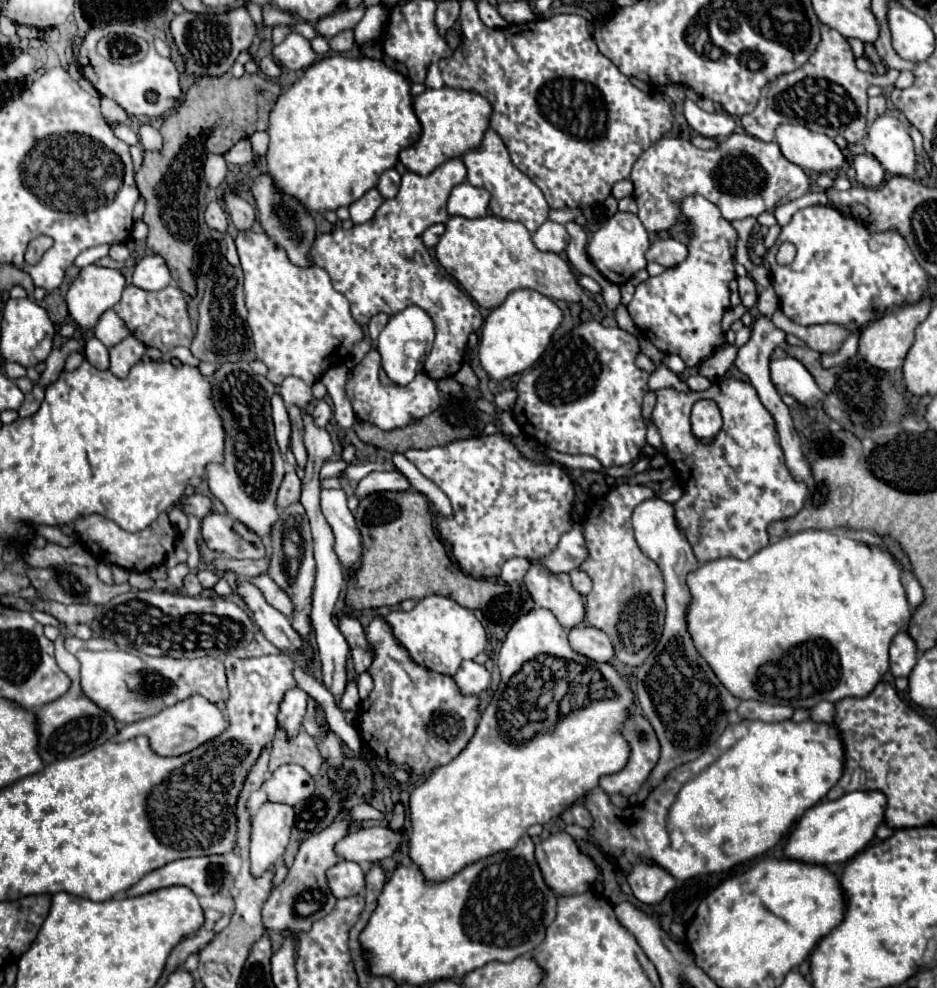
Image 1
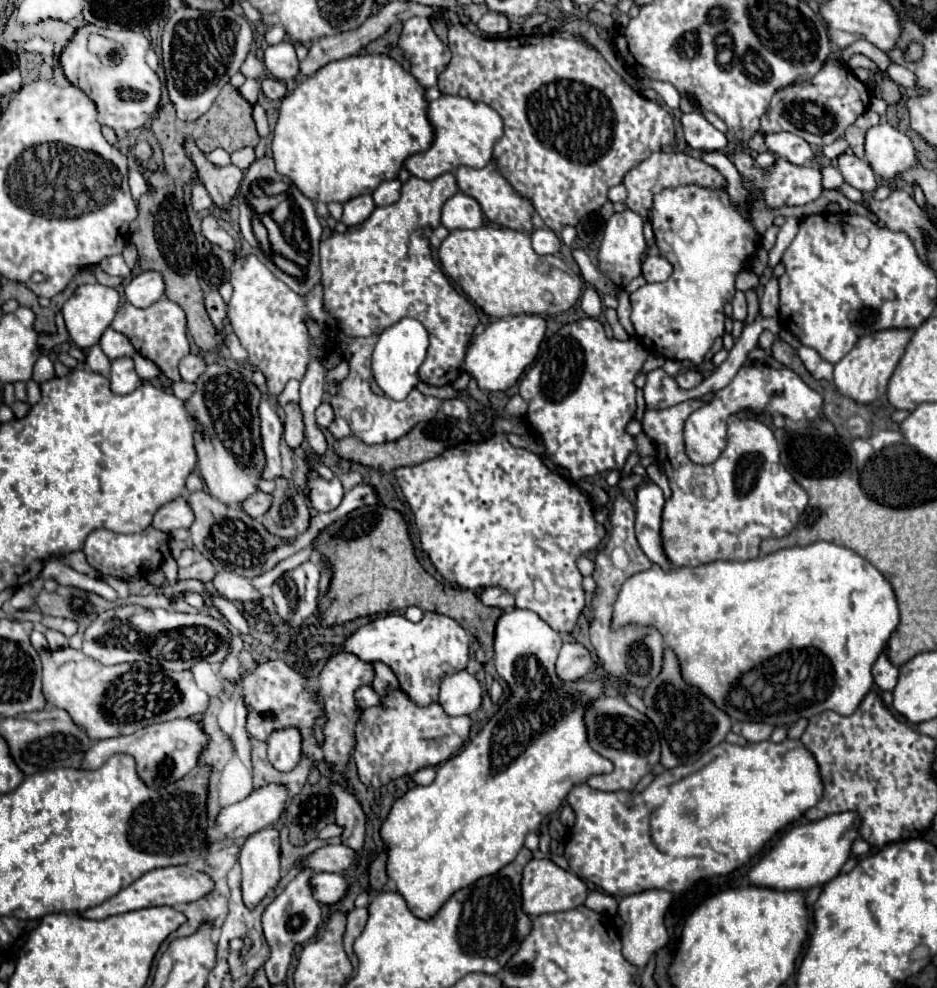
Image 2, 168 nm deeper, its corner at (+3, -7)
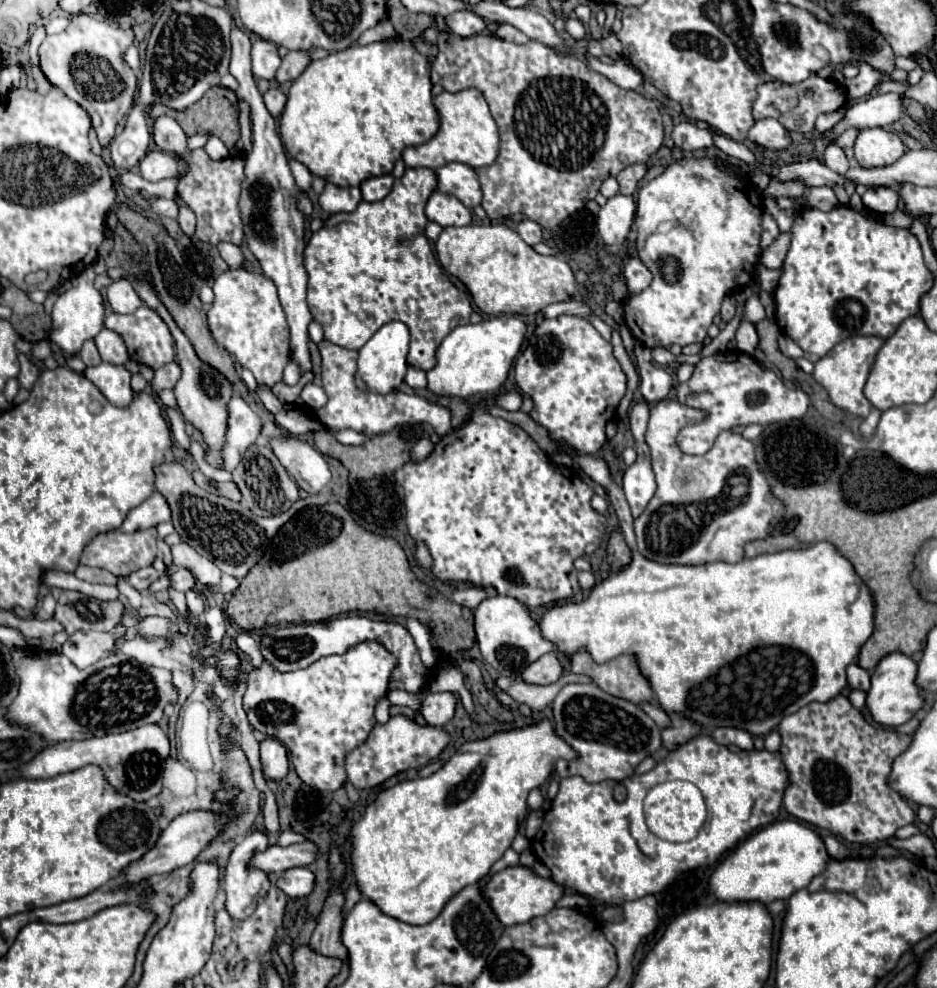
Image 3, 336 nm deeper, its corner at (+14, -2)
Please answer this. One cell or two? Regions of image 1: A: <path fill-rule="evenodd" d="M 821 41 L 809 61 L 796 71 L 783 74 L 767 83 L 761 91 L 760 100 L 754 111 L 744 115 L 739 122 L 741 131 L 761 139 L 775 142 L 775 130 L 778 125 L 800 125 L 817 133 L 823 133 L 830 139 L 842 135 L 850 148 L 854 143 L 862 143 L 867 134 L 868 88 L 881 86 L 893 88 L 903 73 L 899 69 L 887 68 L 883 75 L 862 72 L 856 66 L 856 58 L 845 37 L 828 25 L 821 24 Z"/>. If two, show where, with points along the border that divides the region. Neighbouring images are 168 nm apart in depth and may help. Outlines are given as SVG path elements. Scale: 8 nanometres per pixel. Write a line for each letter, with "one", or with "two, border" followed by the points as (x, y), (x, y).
A: one

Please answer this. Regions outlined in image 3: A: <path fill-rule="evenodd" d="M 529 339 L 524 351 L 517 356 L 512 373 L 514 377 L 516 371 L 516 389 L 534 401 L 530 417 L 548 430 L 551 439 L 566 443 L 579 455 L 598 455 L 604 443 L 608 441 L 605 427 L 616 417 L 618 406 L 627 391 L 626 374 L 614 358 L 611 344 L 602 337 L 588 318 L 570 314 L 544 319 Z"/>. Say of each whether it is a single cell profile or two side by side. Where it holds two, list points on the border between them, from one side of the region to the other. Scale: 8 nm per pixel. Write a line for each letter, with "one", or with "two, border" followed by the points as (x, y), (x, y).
A: one

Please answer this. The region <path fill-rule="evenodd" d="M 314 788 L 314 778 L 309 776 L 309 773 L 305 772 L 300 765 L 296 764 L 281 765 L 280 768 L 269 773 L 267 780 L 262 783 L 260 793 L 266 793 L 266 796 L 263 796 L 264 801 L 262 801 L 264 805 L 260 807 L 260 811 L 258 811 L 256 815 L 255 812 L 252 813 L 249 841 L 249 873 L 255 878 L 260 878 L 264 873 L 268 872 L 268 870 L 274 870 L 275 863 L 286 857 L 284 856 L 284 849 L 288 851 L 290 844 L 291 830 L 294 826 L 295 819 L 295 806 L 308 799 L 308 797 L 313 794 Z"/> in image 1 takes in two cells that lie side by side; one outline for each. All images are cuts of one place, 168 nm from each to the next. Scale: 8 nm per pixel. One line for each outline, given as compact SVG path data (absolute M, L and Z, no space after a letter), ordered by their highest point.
M286 764L269 773L261 785L260 793L266 793L263 799L273 804L295 808L313 794L314 788L314 778L300 765Z
M268 800L262 803L260 811L251 816L249 873L255 878L274 870L275 863L286 857L284 849L288 851L295 819L293 807Z

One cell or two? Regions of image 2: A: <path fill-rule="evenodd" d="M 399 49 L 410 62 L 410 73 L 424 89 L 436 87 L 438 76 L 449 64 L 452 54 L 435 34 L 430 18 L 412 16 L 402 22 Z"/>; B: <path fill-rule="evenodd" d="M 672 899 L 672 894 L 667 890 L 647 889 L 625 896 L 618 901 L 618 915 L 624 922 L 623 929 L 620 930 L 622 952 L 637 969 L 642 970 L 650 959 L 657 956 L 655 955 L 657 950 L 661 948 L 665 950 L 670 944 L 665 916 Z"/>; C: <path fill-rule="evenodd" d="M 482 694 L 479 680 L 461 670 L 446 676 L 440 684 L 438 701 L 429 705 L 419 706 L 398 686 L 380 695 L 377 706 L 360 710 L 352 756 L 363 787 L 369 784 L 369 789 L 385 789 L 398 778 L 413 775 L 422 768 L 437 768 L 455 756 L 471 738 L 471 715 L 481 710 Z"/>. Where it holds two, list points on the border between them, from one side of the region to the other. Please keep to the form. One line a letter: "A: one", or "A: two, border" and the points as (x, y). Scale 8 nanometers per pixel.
A: one
B: one
C: two, border (438, 700), (438, 703), (450, 715), (468, 714), (470, 716)

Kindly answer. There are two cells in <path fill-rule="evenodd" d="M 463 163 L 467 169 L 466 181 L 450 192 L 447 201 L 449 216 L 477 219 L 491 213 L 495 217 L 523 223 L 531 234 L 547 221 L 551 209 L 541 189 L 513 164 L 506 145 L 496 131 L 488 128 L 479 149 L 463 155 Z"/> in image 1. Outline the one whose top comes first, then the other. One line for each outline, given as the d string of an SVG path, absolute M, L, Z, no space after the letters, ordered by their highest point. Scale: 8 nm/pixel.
M488 128L479 149L463 155L463 163L467 169L468 183L490 192L489 210L495 217L519 221L531 234L547 221L551 209L541 189L517 165L513 164L506 145L496 131Z
M466 180L456 185L450 192L447 201L448 215L466 217L466 219L485 217L490 213L490 196L490 192L486 189L474 187Z

